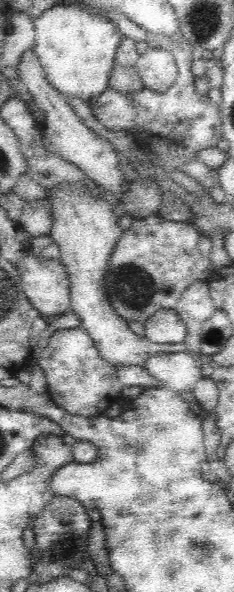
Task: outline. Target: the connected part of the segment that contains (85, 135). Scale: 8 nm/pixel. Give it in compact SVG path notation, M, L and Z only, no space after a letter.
M28 49L24 51L22 55L22 61L18 63L18 75L22 79L22 89L32 93L32 101L44 111L46 115L46 121L42 123L42 141L44 141L44 147L48 151L54 151L56 155L64 157L66 161L72 161L74 165L78 165L88 179L92 179L96 185L102 185L106 191L112 191L114 195L118 195L122 199L124 191L128 187L122 187L124 181L124 175L118 167L120 159L118 159L118 151L114 151L114 145L108 143L106 139L98 137L92 129L88 129L84 125L82 119L78 119L78 115L74 113L74 103L66 103L62 93L58 93L46 79L44 71L42 71L42 65L36 57L36 51L34 49Z

